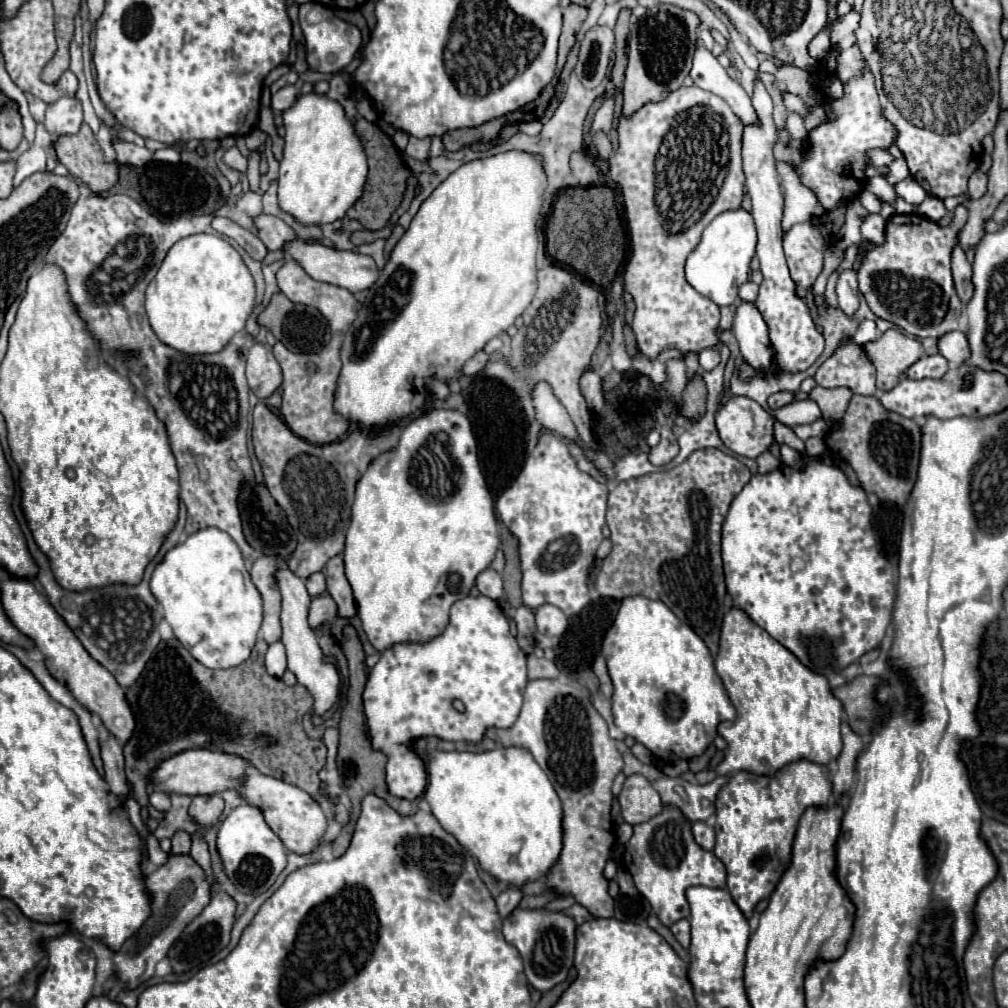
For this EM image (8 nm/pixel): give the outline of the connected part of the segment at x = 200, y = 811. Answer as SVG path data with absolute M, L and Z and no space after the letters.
M212 794L212 796L194 796L192 806L190 806L190 814L196 818L198 824L202 826L212 826L218 822L218 816L224 810L224 800L220 794Z

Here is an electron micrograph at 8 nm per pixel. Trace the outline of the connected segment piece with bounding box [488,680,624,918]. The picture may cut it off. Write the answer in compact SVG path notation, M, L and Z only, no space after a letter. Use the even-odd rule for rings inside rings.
M530 680L528 688L524 692L524 706L522 706L518 720L510 728L490 728L488 736L502 742L504 746L522 746L522 748L530 750L534 760L548 774L552 786L556 788L556 792L562 800L562 808L564 808L564 814L562 814L562 834L564 834L562 836L562 852L560 852L556 864L548 870L548 890L556 890L560 896L572 894L576 898L576 902L582 904L595 918L607 918L608 908L604 902L611 902L612 918L614 916L614 900L608 894L608 880L602 876L602 870L610 858L612 844L614 844L614 834L610 830L610 806L612 806L610 788L612 788L616 774L622 770L624 760L622 760L620 752L616 750L614 740L608 736L606 722L602 720L600 714L596 714L588 694L576 686L562 684L560 680ZM588 806L596 806L596 810L602 814L604 826L590 828L584 824L584 810Z

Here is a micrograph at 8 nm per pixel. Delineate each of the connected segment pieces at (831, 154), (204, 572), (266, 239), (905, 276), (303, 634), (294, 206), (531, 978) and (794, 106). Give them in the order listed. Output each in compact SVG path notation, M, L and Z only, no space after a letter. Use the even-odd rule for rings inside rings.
M852 44L850 48L840 46L840 52L836 56L836 68L826 70L826 76L838 78L842 82L844 94L840 98L824 98L826 120L808 132L806 146L800 152L800 162L790 166L798 174L800 182L816 194L818 204L822 204L822 208L830 212L838 208L840 202L850 202L864 190L864 172L870 164L868 152L872 148L888 150L894 144L898 132L882 116L874 76L870 68L866 68L858 44ZM830 112L834 114L834 118L830 118Z
M204 528L168 550L150 578L150 590L162 604L174 636L204 666L234 668L250 656L262 624L262 598L246 572L240 548L226 532Z
M258 214L254 218L254 226L258 228L258 238L265 244L268 251L280 250L285 242L298 238L293 229L284 220L280 220L278 216Z
M958 206L948 228L926 220L920 214L894 214L888 220L884 246L868 250L858 272L858 288L878 318L888 320L918 338L940 338L946 332L958 330L964 304L958 300L952 282L950 252L956 244L958 230L966 224L966 218L968 210Z
M280 558L280 570L276 574L278 578L278 586L282 592L282 644L286 646L286 656L288 656L288 670L296 676L298 684L302 684L306 688L306 692L310 692L310 696L314 698L312 704L312 716L322 716L328 708L332 708L332 704L338 698L338 686L340 686L340 676L338 676L338 668L332 662L324 660L324 654L318 646L318 636L316 632L308 626L308 608L310 608L310 594L304 586L304 580L294 576L288 566L282 562Z
M302 94L292 108L284 112L286 146L284 158L280 162L278 178L278 202L280 208L292 214L302 224L328 224L346 214L346 210L362 196L362 188L368 174L366 154L360 138L354 132L354 124L346 118L344 108L324 94Z
M516 908L510 916L504 918L504 936L510 944L520 950L524 960L524 972L528 982L546 992L562 982L568 974L568 968L574 964L574 946L576 946L576 922L574 918L546 910L546 908Z
M782 94L782 98L784 98L784 106L786 106L790 112L798 112L800 116L806 114L806 106L802 104L802 100L800 100L798 96L794 96L794 94Z

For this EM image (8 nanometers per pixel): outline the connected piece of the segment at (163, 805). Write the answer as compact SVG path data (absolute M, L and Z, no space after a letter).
M156 790L150 794L150 804L160 810L160 812L166 812L170 810L170 794L164 792L164 790Z

